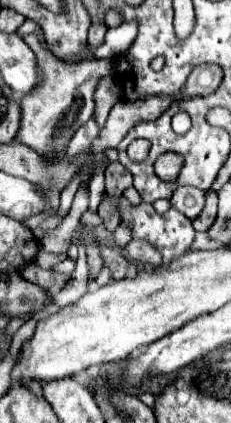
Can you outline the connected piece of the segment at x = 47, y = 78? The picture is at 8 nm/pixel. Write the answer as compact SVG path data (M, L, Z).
M52 53L36 55L40 71L44 71L44 87L32 91L32 95L20 101L22 127L18 141L26 143L40 155L64 155L66 143L72 139L78 127L82 127L94 113L96 83L114 73L114 59L90 59L76 65L60 63Z

